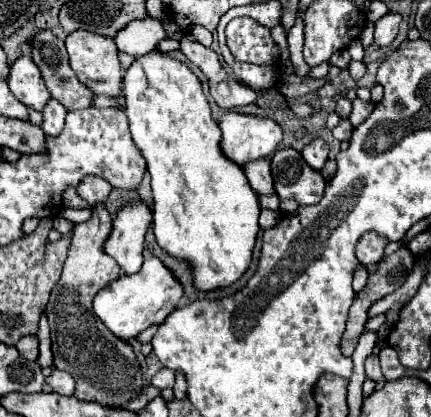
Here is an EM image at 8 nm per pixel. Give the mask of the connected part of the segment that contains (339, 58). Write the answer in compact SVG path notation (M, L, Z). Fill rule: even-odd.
M346 49L338 51L330 58L330 63L339 67L342 71L348 69L348 65L351 61L351 56Z

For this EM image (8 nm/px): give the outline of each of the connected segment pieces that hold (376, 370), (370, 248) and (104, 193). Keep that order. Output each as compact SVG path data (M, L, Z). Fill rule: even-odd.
M372 354L372 356L368 356L368 360L366 360L366 376L368 378L372 378L372 380L382 380L382 370L380 370L380 364L378 364L378 356L376 354Z
M366 232L366 234L358 240L354 254L356 254L356 258L360 260L360 264L368 266L368 260L378 262L378 260L384 256L384 246L386 246L386 244L388 244L388 240L386 240L382 234L378 234L378 232Z
M84 176L82 182L76 186L76 190L92 206L98 202L106 202L112 186L100 176Z

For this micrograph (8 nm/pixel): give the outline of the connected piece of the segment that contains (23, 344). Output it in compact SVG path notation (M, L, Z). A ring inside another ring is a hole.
M24 336L18 340L16 350L20 352L22 358L26 360L36 360L38 358L38 338L36 336Z

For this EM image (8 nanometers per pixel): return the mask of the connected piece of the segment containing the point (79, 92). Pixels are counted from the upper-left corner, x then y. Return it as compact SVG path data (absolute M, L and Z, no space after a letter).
M44 30L32 38L32 58L40 68L48 90L66 110L90 108L94 102L94 92L80 84L70 68L64 42L52 32Z

